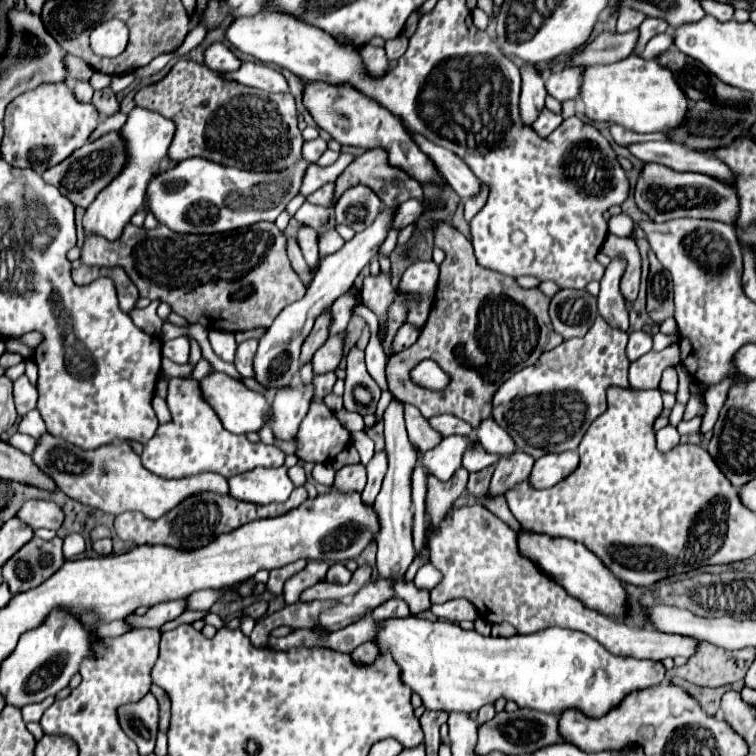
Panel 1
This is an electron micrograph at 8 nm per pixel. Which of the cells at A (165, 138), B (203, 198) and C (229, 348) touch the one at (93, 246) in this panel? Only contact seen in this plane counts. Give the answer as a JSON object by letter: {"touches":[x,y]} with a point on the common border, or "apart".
{"A":{"touches":[107,239]},"B":{"touches":[214,232]},"C":{"touches":[222,330]}}

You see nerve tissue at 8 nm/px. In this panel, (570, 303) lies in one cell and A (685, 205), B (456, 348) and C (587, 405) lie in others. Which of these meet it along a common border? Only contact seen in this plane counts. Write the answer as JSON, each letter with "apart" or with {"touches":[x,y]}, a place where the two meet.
{"A":"apart","B":{"touches":[557,332]},"C":{"touches":[585,334]}}

